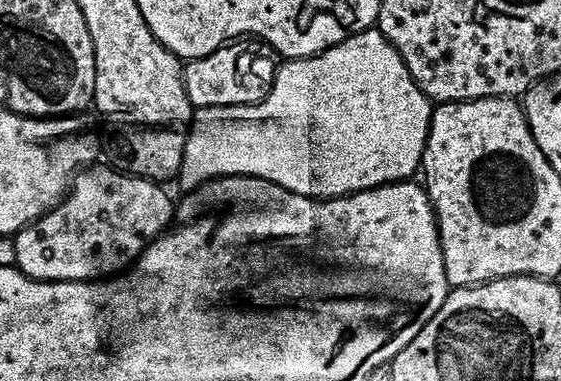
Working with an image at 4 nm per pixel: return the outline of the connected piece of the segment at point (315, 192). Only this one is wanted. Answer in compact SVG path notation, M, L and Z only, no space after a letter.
M376 26L349 36L343 42L331 47L316 56L303 56L286 59L273 75L273 85L265 98L257 104L236 104L235 106L207 106L198 108L193 113L193 123L185 134L183 162L177 171L176 179L181 180L182 189L192 190L215 176L258 176L275 182L300 196L311 196L314 200L329 200L332 196L350 196L353 192L374 188L380 184L390 184L396 180L408 180L413 171L422 167L421 156L425 153L425 143L429 137L429 119L433 116L434 105L428 96L419 90L411 78L399 50L387 42L387 38Z

